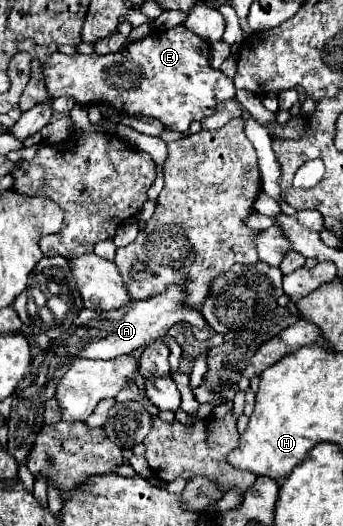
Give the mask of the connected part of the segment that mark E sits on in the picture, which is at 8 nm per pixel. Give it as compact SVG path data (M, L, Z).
M184 24L174 26L174 28L164 28L164 30L154 30L150 36L130 42L116 54L52 54L44 62L44 76L46 76L46 86L52 98L58 96L68 96L74 98L76 104L90 106L90 104L110 104L118 114L124 116L150 116L166 124L170 130L176 132L186 132L192 120L202 120L210 114L214 114L216 106L232 100L236 96L236 88L232 78L228 78L222 70L216 70L210 66L210 44L204 42L200 36L194 32L186 30Z

